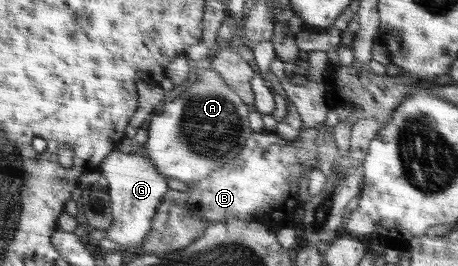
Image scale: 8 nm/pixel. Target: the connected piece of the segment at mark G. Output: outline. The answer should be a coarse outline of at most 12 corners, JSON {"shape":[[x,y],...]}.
{"shape":[[144,146],[99,171],[114,221],[106,238],[140,246],[168,192]]}

